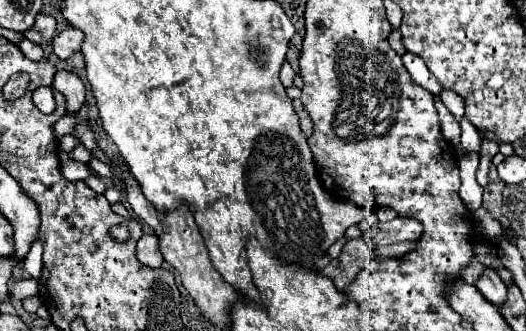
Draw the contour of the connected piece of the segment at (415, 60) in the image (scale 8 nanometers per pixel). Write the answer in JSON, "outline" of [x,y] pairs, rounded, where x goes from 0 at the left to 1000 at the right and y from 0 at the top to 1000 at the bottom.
{"outline":[[[772,157],[772,163],[764,169],[764,187],[768,187],[772,211],[779,218],[779,236],[783,236],[787,248],[795,248],[795,260],[806,260],[821,290],[837,290],[840,260],[837,260],[833,242],[817,224],[817,211],[810,205],[810,193],[806,193],[806,181],[802,181],[798,169]]]}

